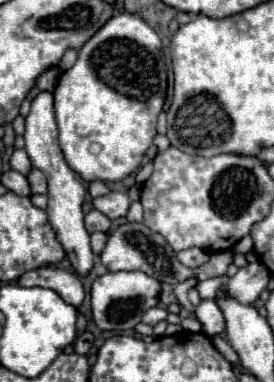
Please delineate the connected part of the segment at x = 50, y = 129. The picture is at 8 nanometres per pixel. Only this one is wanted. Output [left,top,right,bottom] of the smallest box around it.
[25,92,95,276]

